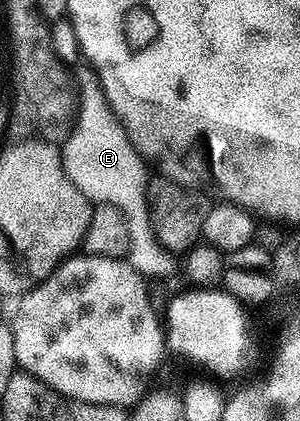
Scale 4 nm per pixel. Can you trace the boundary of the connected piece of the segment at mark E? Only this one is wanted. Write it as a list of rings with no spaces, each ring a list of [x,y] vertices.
[[[82,67],[81,70],[76,70],[75,77],[79,82],[77,119],[68,139],[63,142],[61,154],[66,175],[90,203],[119,207],[119,211],[123,211],[127,219],[127,231],[131,231],[127,260],[142,277],[152,279],[165,277],[176,269],[178,272],[178,258],[159,243],[153,224],[149,221],[147,191],[151,173],[145,170],[145,158],[137,152],[120,119],[115,115],[97,74],[88,67]]]

